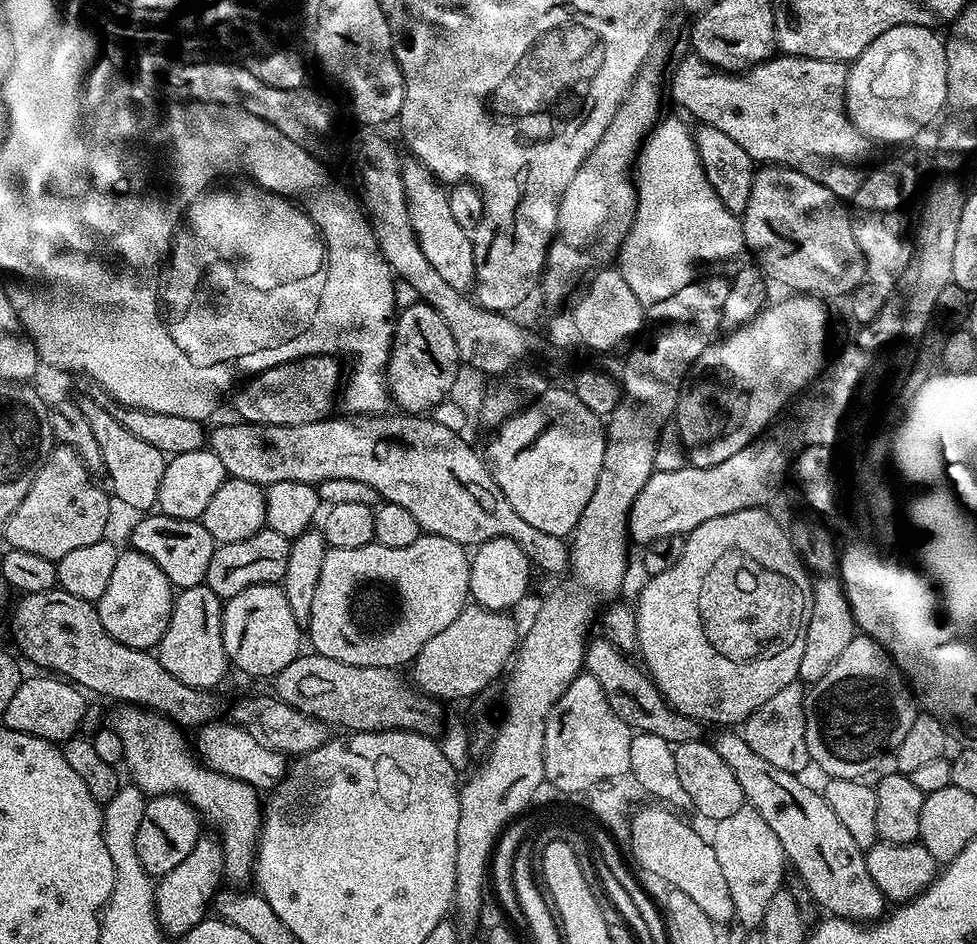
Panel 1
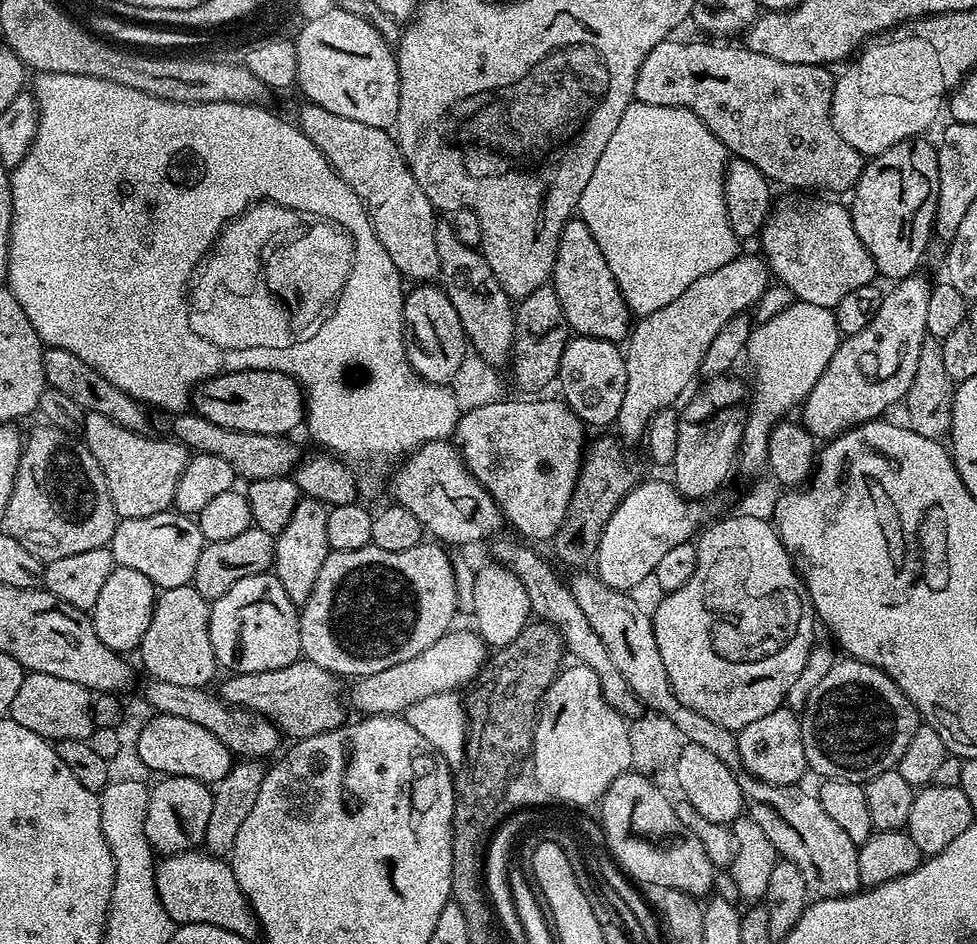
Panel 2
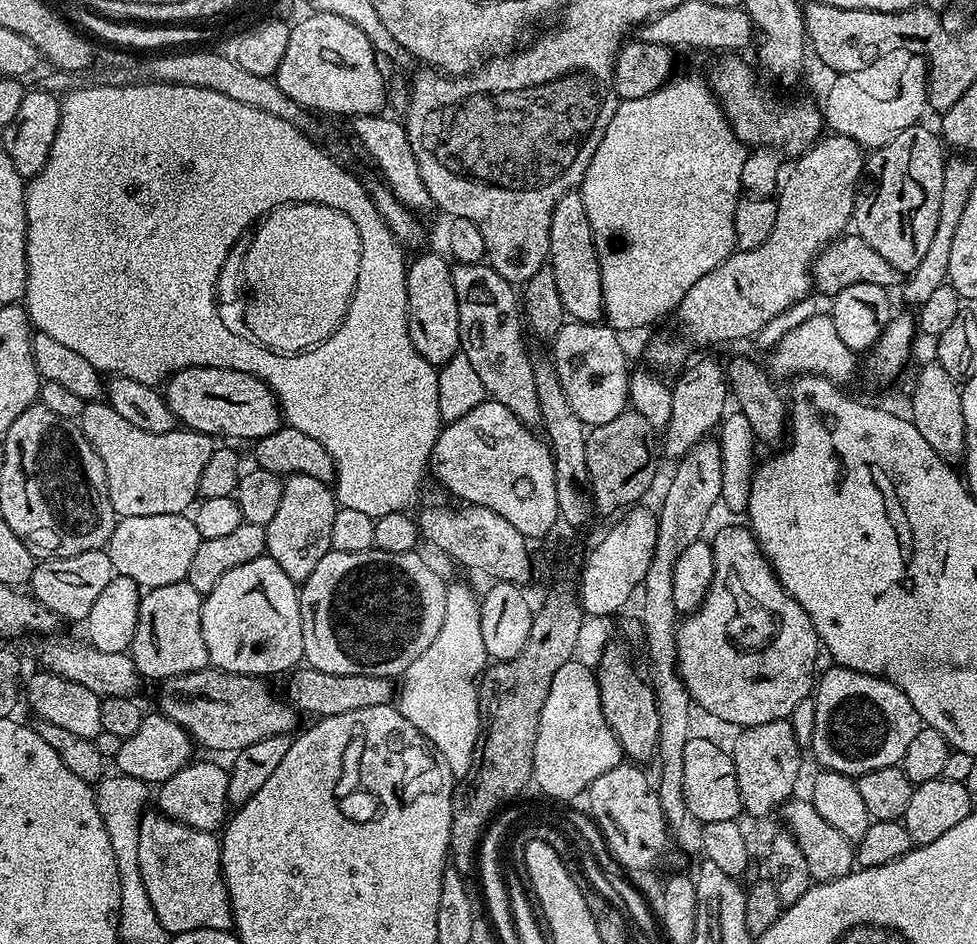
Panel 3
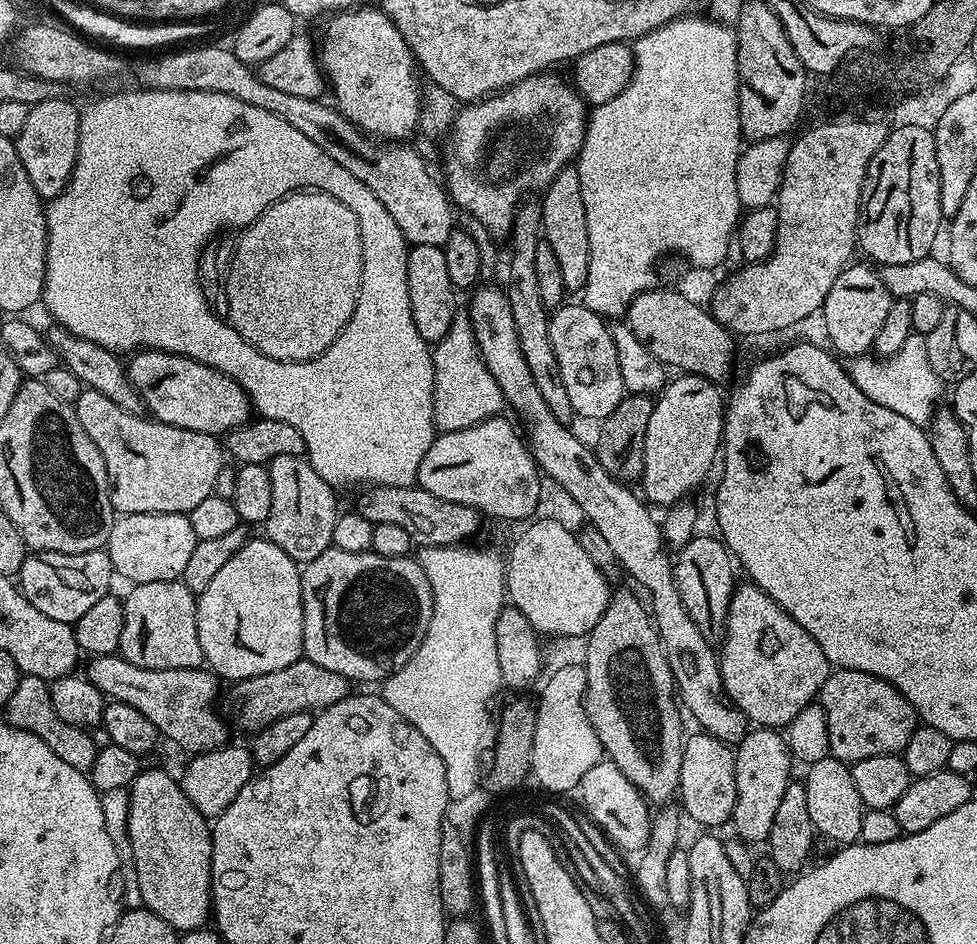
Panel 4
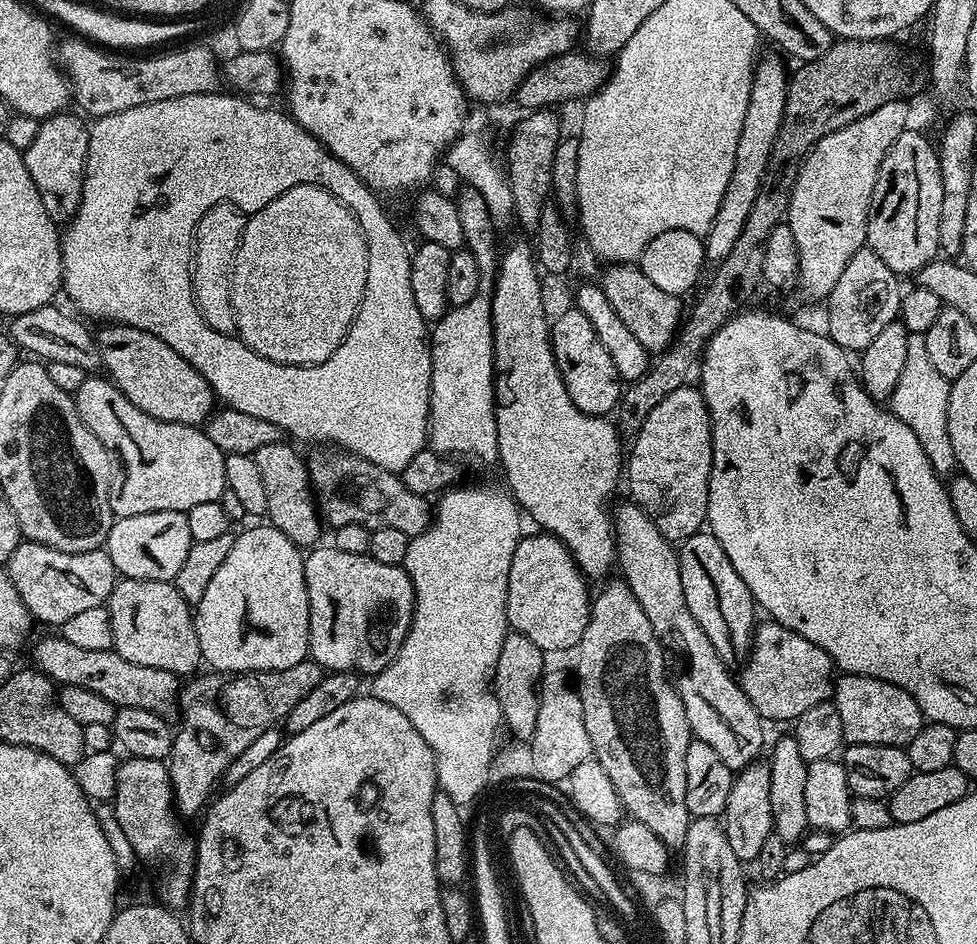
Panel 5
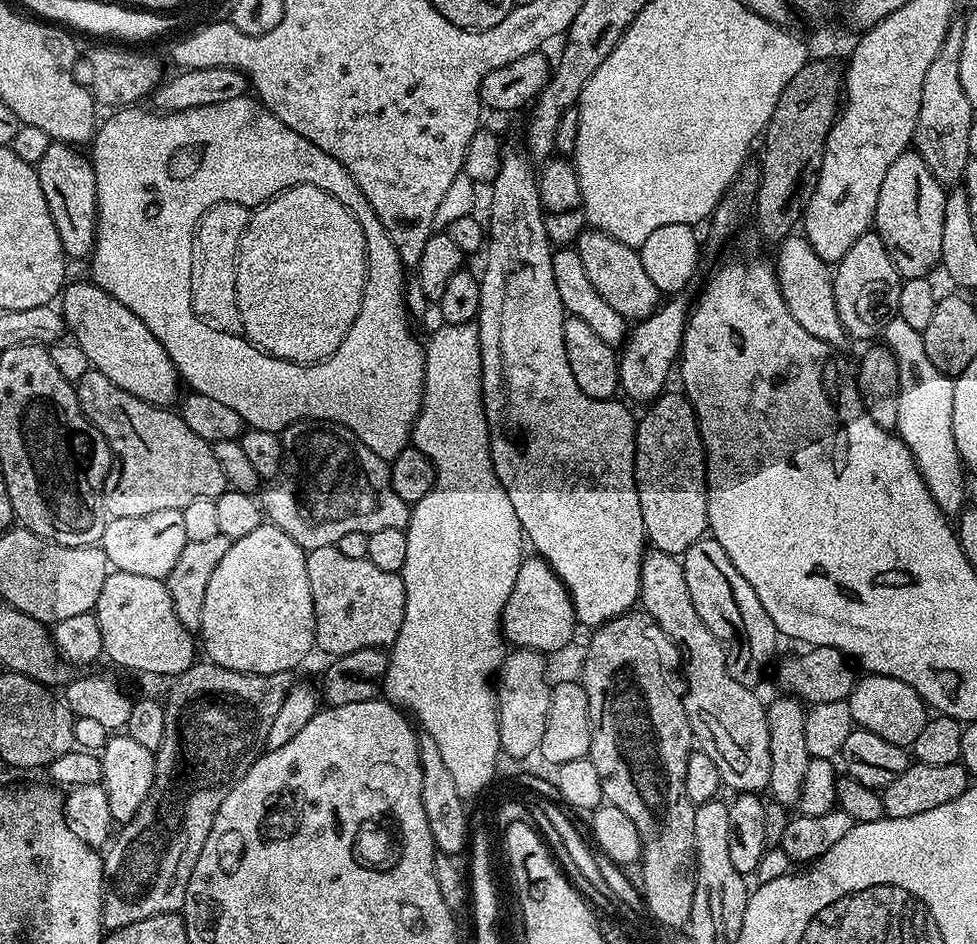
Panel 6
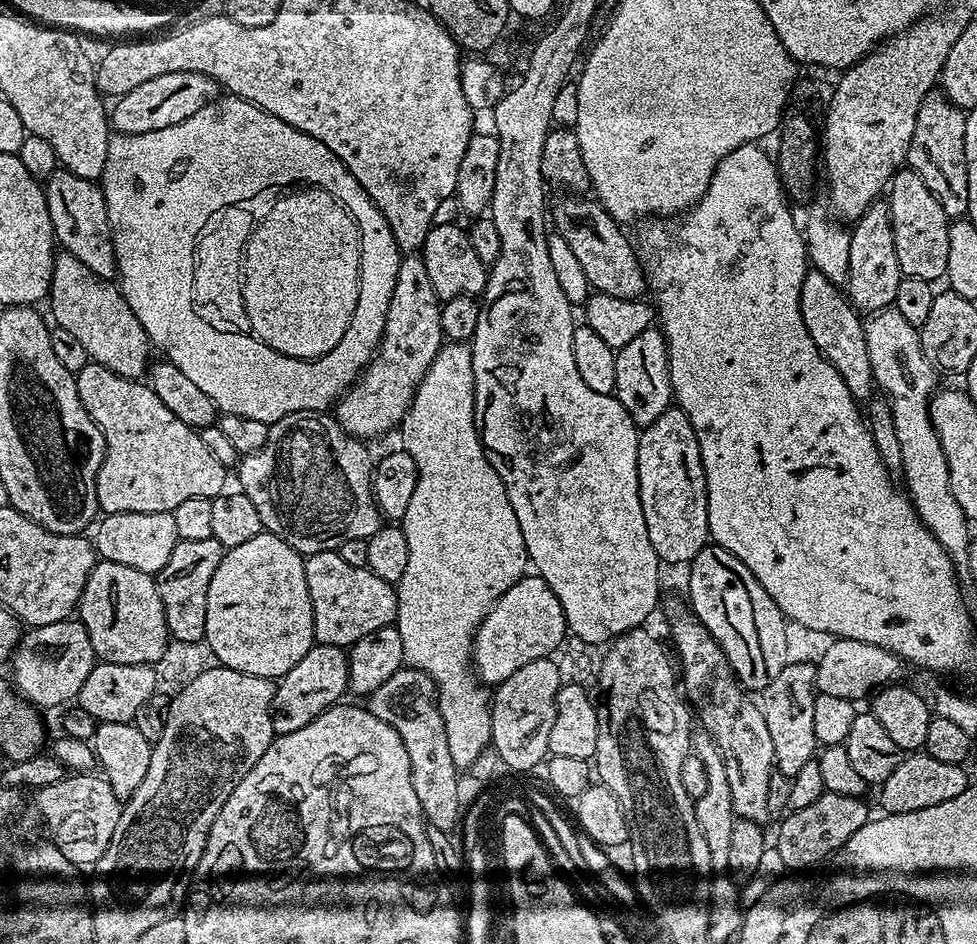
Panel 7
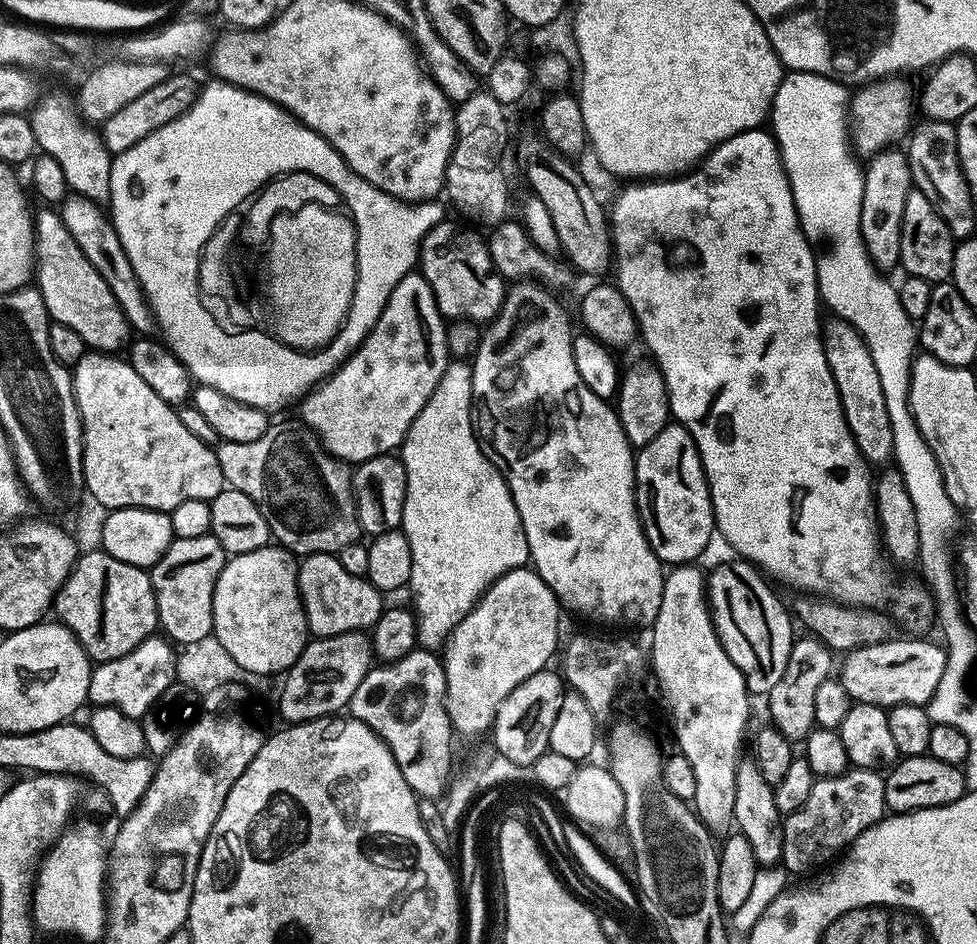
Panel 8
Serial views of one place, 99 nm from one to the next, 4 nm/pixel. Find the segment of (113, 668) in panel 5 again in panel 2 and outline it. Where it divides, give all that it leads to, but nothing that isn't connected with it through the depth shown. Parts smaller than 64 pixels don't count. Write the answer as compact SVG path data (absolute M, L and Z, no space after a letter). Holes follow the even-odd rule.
M301 658L290 666L282 666L282 670L238 672L227 678L229 680L221 688L218 688L218 695L225 704L234 704L238 708L249 708L252 712L270 718L276 723L276 727L280 729L281 733L285 737L292 736L293 741L305 740L311 736L329 732L345 723L344 708L346 712L346 704L342 699L342 688L340 692L341 677L309 660Z

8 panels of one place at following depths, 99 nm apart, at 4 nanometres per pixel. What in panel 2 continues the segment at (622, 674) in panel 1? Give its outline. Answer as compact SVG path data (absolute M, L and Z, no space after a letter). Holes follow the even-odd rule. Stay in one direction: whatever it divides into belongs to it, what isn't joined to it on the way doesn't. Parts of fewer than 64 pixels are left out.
M503 536L491 541L491 544L493 543L491 559L495 563L509 568L522 582L522 586L526 586L526 598L530 598L532 616L543 618L547 623L553 624L560 631L561 638L564 639L567 655L573 661L590 666L590 670L594 670L594 674L598 674L598 686L602 686L602 694L606 698L606 702L619 716L635 718L641 715L640 699L634 694L634 690L630 690L630 686L626 686L626 678L622 678L622 674L618 674L613 660L610 659L610 654L606 654L606 646L602 646L602 638L598 638L598 634L594 634L594 626L590 626L586 614L582 614L582 609L574 599L571 587L565 581L564 584L560 581L559 574L555 572L557 569L551 563L548 565L532 549L535 547L529 546L523 539L511 540L510 537Z

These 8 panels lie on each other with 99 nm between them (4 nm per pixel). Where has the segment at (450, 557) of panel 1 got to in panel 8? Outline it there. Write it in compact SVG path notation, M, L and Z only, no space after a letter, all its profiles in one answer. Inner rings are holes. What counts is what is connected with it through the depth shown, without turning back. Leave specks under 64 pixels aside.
M331 552L303 557L296 573L308 630L313 637L371 630L384 613L386 601L379 590L365 577L348 573Z

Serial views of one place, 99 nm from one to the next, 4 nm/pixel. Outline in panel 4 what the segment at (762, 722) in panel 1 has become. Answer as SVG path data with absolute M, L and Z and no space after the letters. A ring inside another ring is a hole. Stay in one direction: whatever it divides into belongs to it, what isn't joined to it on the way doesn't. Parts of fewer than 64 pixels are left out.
M763 726L753 727L744 733L739 744L735 745L734 755L736 757L736 805L732 811L731 827L736 827L735 835L749 846L767 841L770 834L770 826L774 826L774 814L782 803L782 794L786 792L786 786L793 779L792 751L788 749L787 739L775 728Z

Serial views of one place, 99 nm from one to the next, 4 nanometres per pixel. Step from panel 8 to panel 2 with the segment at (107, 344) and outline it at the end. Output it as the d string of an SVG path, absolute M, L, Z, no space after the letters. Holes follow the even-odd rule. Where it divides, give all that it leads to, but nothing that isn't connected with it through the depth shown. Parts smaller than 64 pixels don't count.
M265 368L217 371L208 376L195 389L194 408L199 415L214 422L214 426L226 426L226 430L238 430L246 434L288 436L306 420L304 391L296 377Z

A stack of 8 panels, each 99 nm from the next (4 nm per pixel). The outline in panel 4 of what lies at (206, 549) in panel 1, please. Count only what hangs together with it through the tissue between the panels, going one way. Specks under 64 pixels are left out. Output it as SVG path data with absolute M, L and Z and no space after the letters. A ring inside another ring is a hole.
M183 512L120 514L113 519L106 551L117 577L125 576L132 584L166 582L183 577L186 561L194 554L196 542L194 526L190 526Z

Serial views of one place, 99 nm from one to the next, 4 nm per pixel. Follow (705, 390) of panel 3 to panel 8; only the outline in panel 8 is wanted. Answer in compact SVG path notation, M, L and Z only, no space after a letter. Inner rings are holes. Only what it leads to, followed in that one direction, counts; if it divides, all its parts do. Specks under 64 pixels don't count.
M669 422L666 427L645 448L635 453L636 458L636 509L640 511L640 521L646 538L654 554L668 566L688 566L704 552L716 532L716 515L712 509L712 495L708 480L704 477L704 467L696 449L694 438L682 424Z

